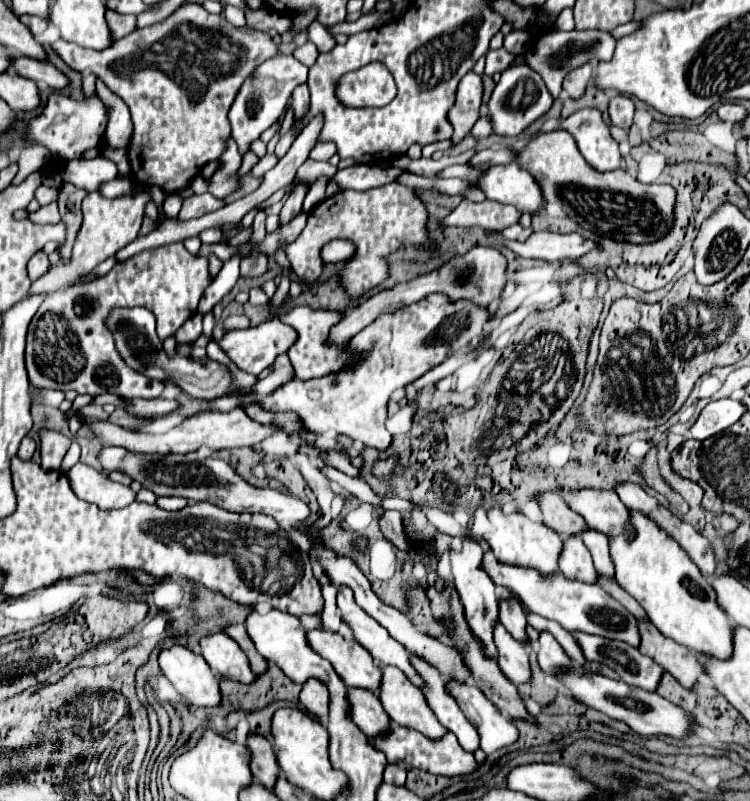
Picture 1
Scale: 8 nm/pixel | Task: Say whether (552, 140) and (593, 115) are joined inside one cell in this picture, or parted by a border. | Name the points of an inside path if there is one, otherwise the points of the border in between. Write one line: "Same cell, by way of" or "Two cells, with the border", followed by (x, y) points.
Two cells, with the border (556, 130), (562, 129), (571, 133), (577, 142), (581, 155), (583, 155), (585, 161), (593, 169), (607, 172), (623, 167)

